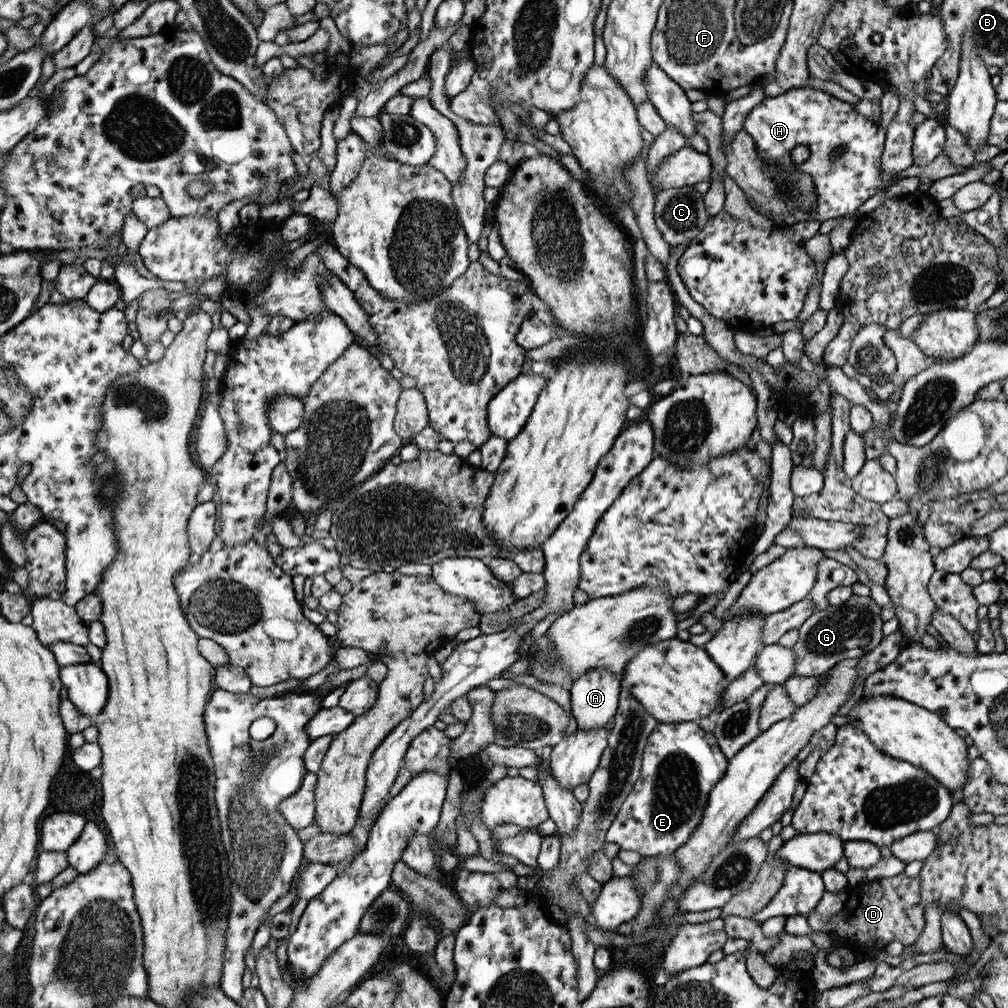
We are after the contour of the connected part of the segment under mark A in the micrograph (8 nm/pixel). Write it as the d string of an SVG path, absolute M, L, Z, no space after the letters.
M595 668L574 681L571 709L577 728L592 730L606 726L616 714L623 680L605 668Z

